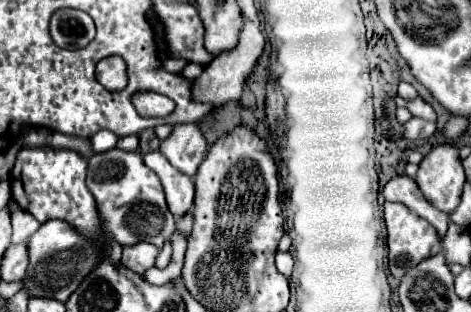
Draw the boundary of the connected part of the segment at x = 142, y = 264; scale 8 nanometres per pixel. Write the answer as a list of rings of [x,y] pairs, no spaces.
[[[138,242],[138,244],[132,244],[132,246],[124,246],[122,248],[122,262],[138,272],[138,274],[144,274],[148,268],[154,266],[154,260],[158,256],[158,248],[150,242]]]

